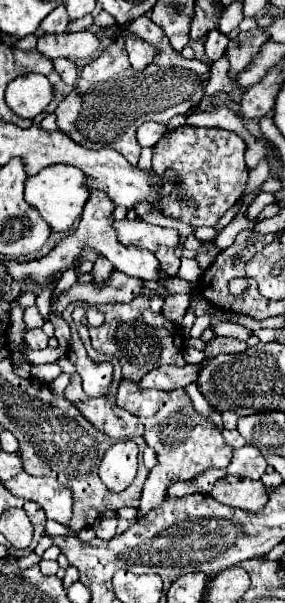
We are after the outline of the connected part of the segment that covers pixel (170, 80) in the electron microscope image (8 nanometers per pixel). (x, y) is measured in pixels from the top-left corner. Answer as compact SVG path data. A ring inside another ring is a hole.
M148 17L132 21L128 31L146 39L156 49L154 61L146 65L144 71L134 71L128 61L124 41L116 39L114 45L106 47L102 55L92 59L92 63L82 69L80 81L74 85L72 93L56 107L56 117L58 129L72 141L82 143L88 149L112 147L136 165L142 151L140 143L136 143L138 127L144 121L168 123L170 117L186 115L190 109L198 107L210 77L210 65L198 59L184 59L168 45L168 37L162 27L152 23Z

